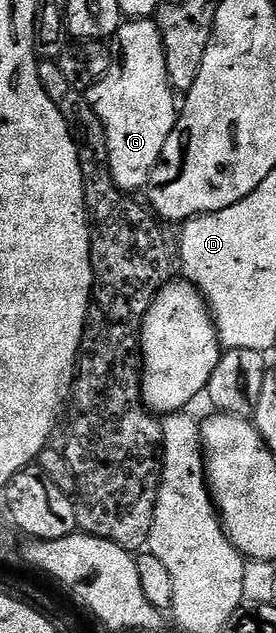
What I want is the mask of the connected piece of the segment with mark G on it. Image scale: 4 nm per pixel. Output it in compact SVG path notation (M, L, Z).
M135 18L122 21L115 35L115 57L100 82L87 91L89 106L97 113L109 145L107 161L115 184L126 192L144 191L161 160L161 153L177 122L179 102L169 84L167 60L156 21Z

